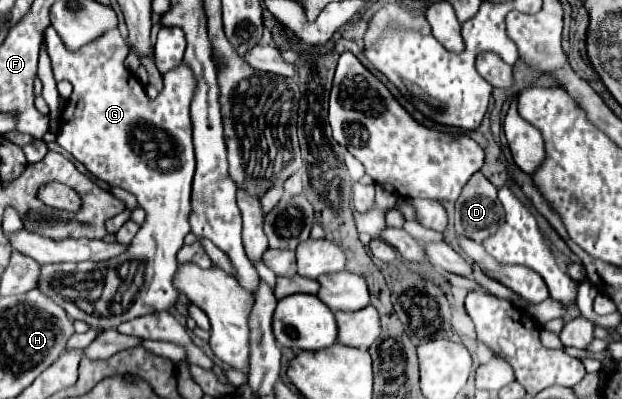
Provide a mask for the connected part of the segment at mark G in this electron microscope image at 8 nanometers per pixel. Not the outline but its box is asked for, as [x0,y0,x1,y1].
[38,26,194,328]

